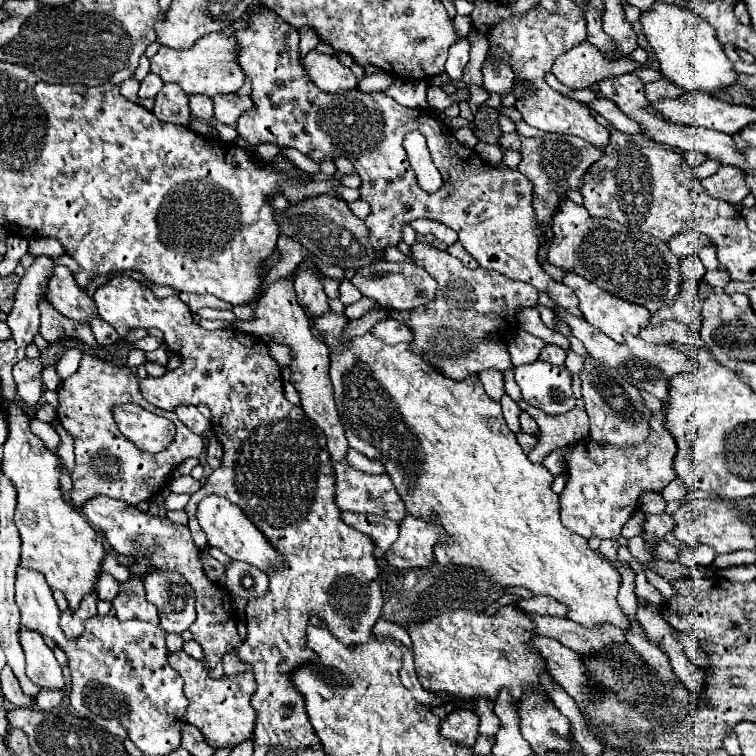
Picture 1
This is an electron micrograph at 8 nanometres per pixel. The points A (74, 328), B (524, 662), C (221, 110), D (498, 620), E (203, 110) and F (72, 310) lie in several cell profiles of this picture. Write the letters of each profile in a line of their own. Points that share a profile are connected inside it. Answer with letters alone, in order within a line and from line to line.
A
B D
C
E
F

